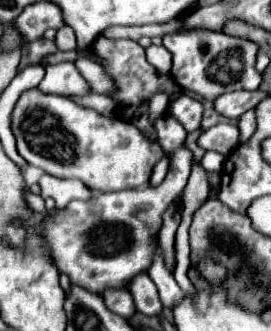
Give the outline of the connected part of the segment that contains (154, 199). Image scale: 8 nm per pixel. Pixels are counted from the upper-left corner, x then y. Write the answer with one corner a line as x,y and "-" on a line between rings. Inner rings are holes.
164,115
156,121
158,141
166,153
170,153
170,169
166,179
156,187
126,189
116,193
96,193
88,201
72,201
64,209
52,209
46,215
36,213
40,237
52,263
60,273
68,275
72,285
86,287
102,295
106,289
126,289
132,279
146,273
154,261
158,247
158,233
162,227
164,211
180,197
186,187
192,153
184,147
186,129
172,117

